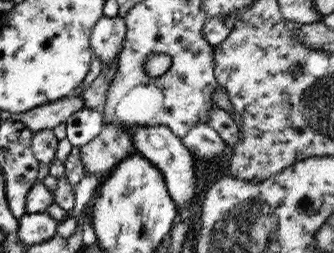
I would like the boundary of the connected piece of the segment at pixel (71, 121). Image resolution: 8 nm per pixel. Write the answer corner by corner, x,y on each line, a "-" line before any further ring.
95,109
73,112
64,122
66,138
71,146
80,147
87,144
103,128
101,113

